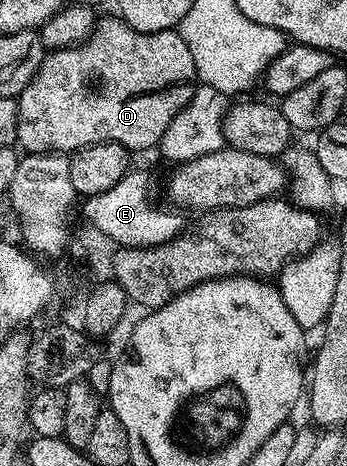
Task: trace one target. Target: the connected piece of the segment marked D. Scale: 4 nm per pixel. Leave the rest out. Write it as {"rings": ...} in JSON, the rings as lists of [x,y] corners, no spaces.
{"rings":[[[119,17],[113,19],[101,18],[93,27],[91,33],[80,43],[73,47],[67,47],[61,51],[48,51],[40,67],[36,70],[36,76],[25,85],[18,96],[18,133],[16,143],[25,152],[33,155],[50,155],[53,153],[75,153],[84,147],[98,145],[99,143],[121,143],[127,147],[129,152],[148,151],[157,146],[166,129],[179,111],[190,101],[192,94],[196,91],[198,80],[194,69],[194,57],[190,57],[190,45],[180,36],[179,30],[171,31],[136,31],[129,23]]]}

